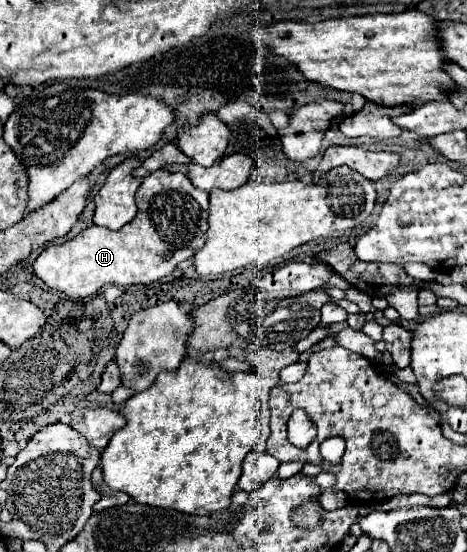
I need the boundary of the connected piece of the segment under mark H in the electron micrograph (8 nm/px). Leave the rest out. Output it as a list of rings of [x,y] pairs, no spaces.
[[[159,169],[147,175],[137,191],[137,215],[119,231],[109,231],[105,227],[91,225],[83,229],[77,237],[61,243],[49,245],[41,251],[41,255],[33,263],[33,271],[39,279],[43,279],[49,287],[63,291],[73,299],[85,299],[95,295],[103,285],[137,285],[137,283],[155,283],[161,277],[173,273],[173,269],[185,261],[193,259],[195,251],[199,251],[207,239],[207,217],[209,217],[209,193],[193,187],[193,183],[183,173],[169,173],[167,169]]]

